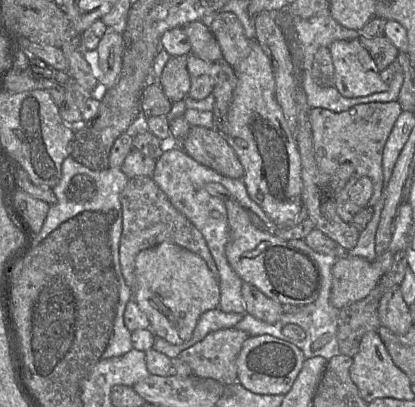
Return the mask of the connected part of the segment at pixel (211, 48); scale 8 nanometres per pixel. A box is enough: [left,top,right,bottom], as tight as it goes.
[183,21,223,62]

